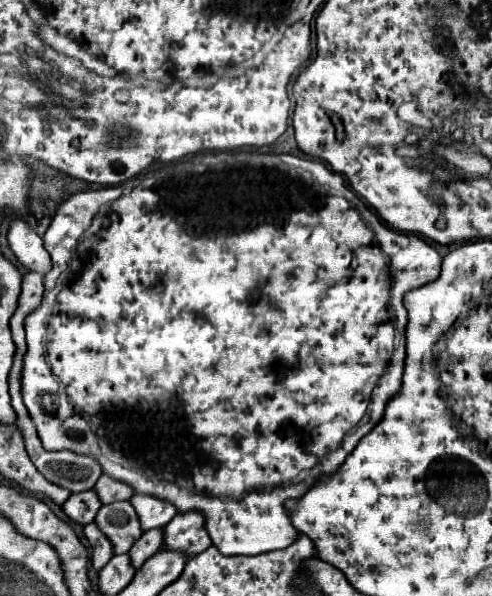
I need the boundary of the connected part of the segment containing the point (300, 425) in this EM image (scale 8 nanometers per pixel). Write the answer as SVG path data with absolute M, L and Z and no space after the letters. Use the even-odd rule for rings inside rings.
M217 152L217 154L201 154L201 156L197 154L197 156L189 158L187 162L161 164L161 168L155 168L151 174L153 174L153 176L149 176L149 172L147 172L143 178L141 178L141 176L135 176L133 180L129 180L129 182L125 182L125 184L111 186L114 188L101 188L99 190L77 192L77 194L69 196L65 202L59 204L59 208L57 208L57 212L55 212L55 216L53 216L53 220L51 220L51 224L49 224L49 228L47 228L47 232L45 232L45 236L43 236L45 250L49 252L51 264L53 264L51 270L49 270L49 274L45 274L45 278L43 278L43 282L45 282L45 294L49 294L49 292L55 288L57 278L61 278L61 282L64 284L63 288L61 288L61 292L57 294L55 308L53 308L53 316L49 316L49 320L45 318L45 314L43 314L39 308L33 310L33 312L25 318L27 352L25 352L25 358L23 358L23 374L21 374L23 404L25 404L27 410L29 410L29 416L31 416L33 424L35 424L35 428L37 428L39 440L41 440L41 444L43 444L45 450L71 450L71 452L81 454L81 456L91 456L91 458L95 458L95 460L101 464L103 474L107 474L107 476L111 476L111 478L115 478L115 480L119 480L119 482L129 484L137 494L149 494L149 496L155 496L155 498L159 498L159 500L171 502L171 504L177 508L177 512L189 512L189 510L201 512L201 514L205 516L205 530L207 530L207 534L211 536L213 546L215 546L221 554L225 554L225 556L255 556L255 554L279 550L279 548L287 548L287 546L291 546L291 544L299 538L299 530L293 526L293 522L291 522L291 518L289 518L289 512L285 510L285 502L287 502L287 500L297 500L297 498L301 498L301 494L305 494L321 476L335 474L335 470L343 464L343 460L347 458L347 454L351 454L351 450L353 450L355 444L361 440L361 436L365 436L367 432L371 432L371 430L375 428L375 424L383 418L385 404L399 392L399 388L401 388L401 376L403 376L403 360L405 360L405 326L407 326L407 310L403 308L403 296L405 296L409 290L419 288L419 286L423 286L423 284L427 284L427 282L433 282L433 280L439 276L439 272L441 272L441 254L439 254L435 248L431 248L423 238L419 238L419 236L415 236L415 234L403 234L403 232L397 232L397 230L387 228L367 206L363 206L363 202L357 200L355 192L349 190L349 188L345 186L345 180L341 182L341 176L339 176L339 174L327 170L323 164L319 164L319 162L315 162L315 160L303 160L303 158L297 158L297 156L291 156L291 154ZM53 374L65 384L65 390L67 390L69 396L65 394L61 382L59 382ZM69 398L71 398L71 402L73 402L79 410L83 410L83 412L87 412L87 410L89 410L89 412L91 412L91 410L97 410L97 414L87 414L85 420L89 420L91 424L95 424L95 430L97 430L97 434L99 434L101 438L95 438L95 434L89 430L89 426L87 426L87 422L81 418L81 414L77 414L77 410L75 410L75 406L69 402ZM99 446L101 446L101 450L103 450L105 454L109 454L109 458L115 458L115 460L121 462L123 466L131 466L131 468L135 468L135 470L129 470L129 468L123 468L121 464L111 462L107 456L101 454ZM149 478L157 478L159 484L153 484ZM283 482L289 482L289 486L281 486L281 490L259 490L259 488L275 488L275 486L279 486L279 484L283 484Z

